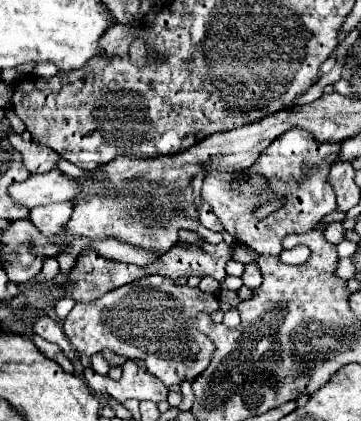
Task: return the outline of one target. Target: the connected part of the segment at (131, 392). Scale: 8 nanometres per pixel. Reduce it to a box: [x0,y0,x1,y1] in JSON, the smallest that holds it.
[85,362,169,402]

